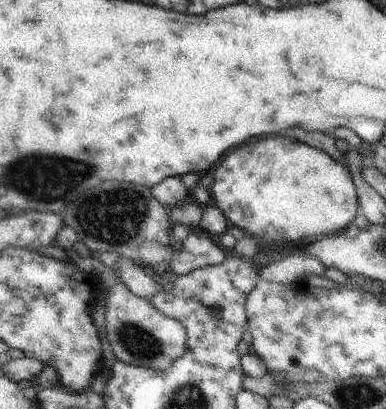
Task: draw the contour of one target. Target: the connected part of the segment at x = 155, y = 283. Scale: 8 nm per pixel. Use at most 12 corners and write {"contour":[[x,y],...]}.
{"contour":[[121,257],[116,268],[127,288],[151,300],[161,289],[160,279],[143,266]]}

